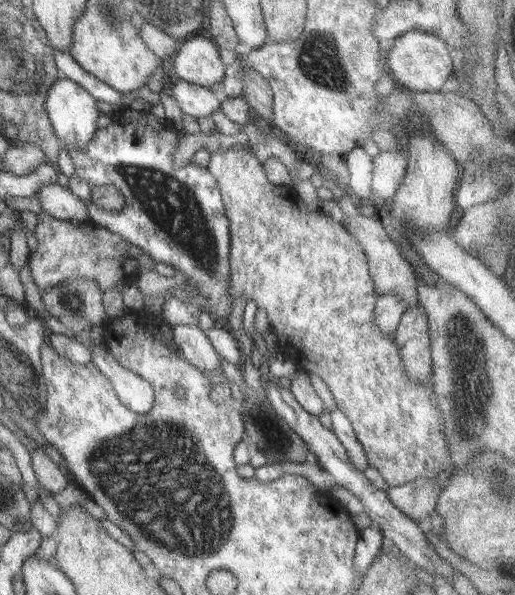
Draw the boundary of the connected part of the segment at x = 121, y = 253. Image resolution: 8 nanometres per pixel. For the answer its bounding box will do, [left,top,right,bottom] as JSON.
[29,214,154,292]

